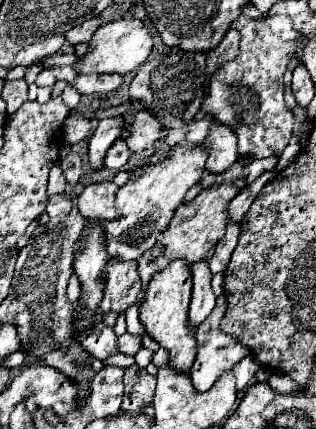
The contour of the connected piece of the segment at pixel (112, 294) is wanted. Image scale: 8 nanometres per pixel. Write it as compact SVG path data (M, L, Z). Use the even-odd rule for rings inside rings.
M137 260L109 262L103 270L103 276L107 280L107 288L99 306L101 316L107 310L125 312L125 308L137 302L137 292L141 288L141 280L137 274Z

